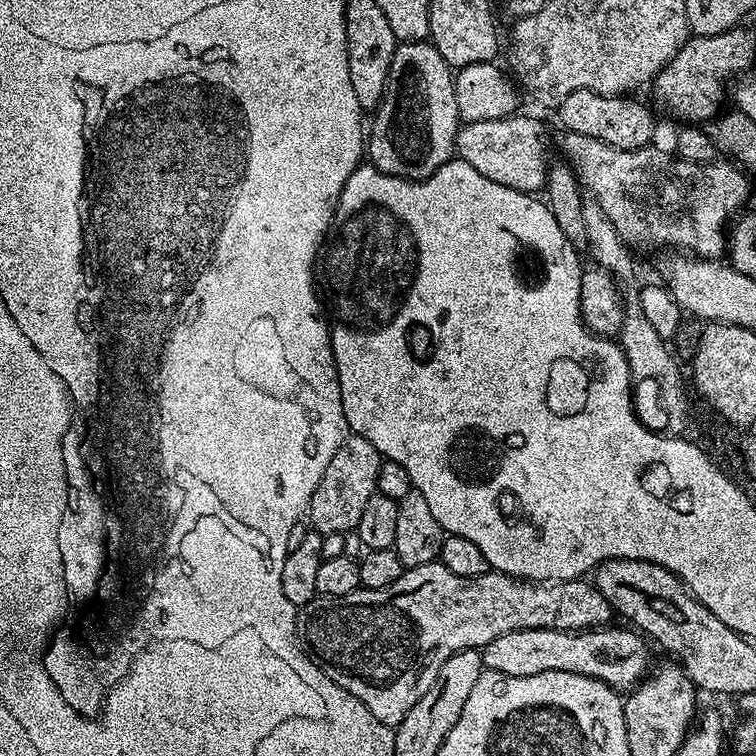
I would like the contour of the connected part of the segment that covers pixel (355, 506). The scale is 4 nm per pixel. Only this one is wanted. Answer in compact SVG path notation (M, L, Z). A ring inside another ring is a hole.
M349 434L345 438L342 446L338 446L338 454L334 454L334 458L330 458L330 466L326 466L326 474L322 474L322 482L318 482L318 490L314 490L312 500L308 504L306 520L311 531L319 532L321 536L325 537L339 532L348 534L356 529L358 518L362 518L362 510L366 506L366 502L370 502L370 498L377 495L376 483L381 459L380 452L374 450L374 446L370 446L370 442L366 442L366 438L355 434Z

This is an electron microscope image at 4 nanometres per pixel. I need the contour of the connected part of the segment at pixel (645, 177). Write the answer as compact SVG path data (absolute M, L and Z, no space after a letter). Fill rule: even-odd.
M564 132L562 138L564 152L568 155L567 163L581 189L602 206L603 213L624 242L632 239L640 244L665 244L668 248L676 248L672 250L698 256L702 260L720 260L725 255L726 229L738 210L745 207L743 204L748 200L750 184L749 177L735 164L724 158L709 160L707 164L686 162L657 146L617 150L614 146L573 132Z

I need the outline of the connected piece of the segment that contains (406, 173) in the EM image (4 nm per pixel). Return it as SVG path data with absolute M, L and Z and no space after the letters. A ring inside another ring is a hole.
M409 40L397 43L380 104L370 120L366 156L375 168L406 180L425 180L446 161L453 159L461 118L455 101L453 69L431 42Z

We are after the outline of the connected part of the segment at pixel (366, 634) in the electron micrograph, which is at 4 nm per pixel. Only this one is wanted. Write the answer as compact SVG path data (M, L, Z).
M433 562L405 568L398 582L389 588L359 587L342 598L321 596L311 600L296 613L296 638L300 647L334 683L354 694L378 722L395 726L414 710L414 702L430 690L446 658L467 648L484 648L486 642L494 642L494 638L514 630L549 628L582 632L585 628L605 627L613 616L608 600L596 589L595 583L584 578L533 582L491 570L480 576L459 576L446 570L444 564Z

